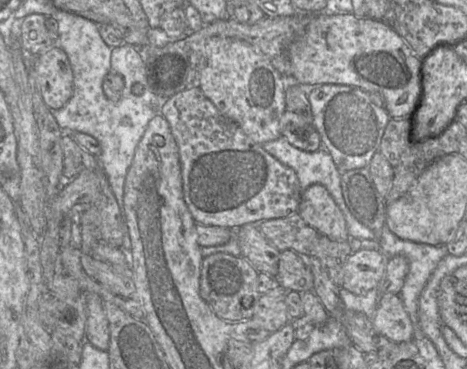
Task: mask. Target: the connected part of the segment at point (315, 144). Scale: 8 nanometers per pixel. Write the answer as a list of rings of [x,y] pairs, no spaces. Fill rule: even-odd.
[[[288,109],[280,118],[280,134],[300,150],[315,152],[321,148],[321,138],[314,126]]]

